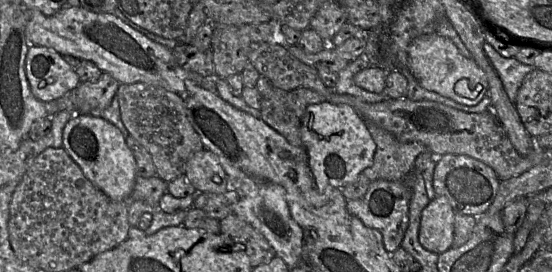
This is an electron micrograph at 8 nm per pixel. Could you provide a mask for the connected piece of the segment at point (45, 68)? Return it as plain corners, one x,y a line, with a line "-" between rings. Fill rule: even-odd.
30,46
25,68
33,95
43,102
62,98
81,83
75,69
50,47

